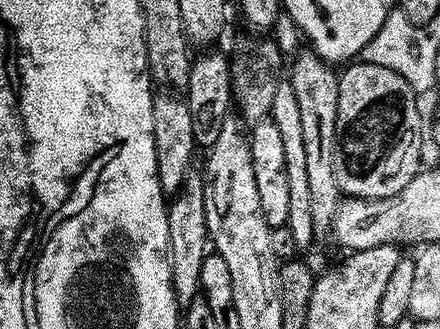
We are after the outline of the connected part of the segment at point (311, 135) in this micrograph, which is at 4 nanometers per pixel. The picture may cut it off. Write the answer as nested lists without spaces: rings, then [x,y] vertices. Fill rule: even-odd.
[[[302,51],[292,58],[293,66],[288,66],[287,79],[295,90],[295,100],[299,106],[301,130],[303,131],[303,148],[306,152],[307,180],[311,194],[311,220],[315,222],[315,234],[328,234],[333,228],[335,211],[341,206],[343,194],[335,179],[335,155],[337,154],[337,132],[335,119],[339,115],[339,76],[338,70],[320,55],[312,51]]]

